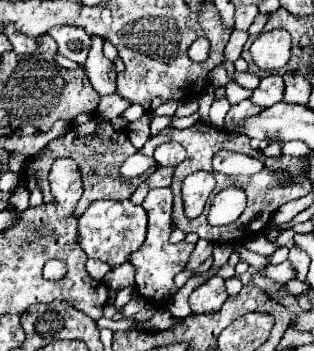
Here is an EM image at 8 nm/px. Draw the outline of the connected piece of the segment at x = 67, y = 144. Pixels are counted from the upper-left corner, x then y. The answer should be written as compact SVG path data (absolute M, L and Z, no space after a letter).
M99 122L99 128L103 128L103 134L87 134L87 132L93 132L93 128L91 130L83 130L83 128L89 128L89 124L87 126L73 126L73 128L77 128L77 132L75 130L69 130L63 138L57 138L57 140L53 140L53 142L49 142L49 146L45 148L47 152L39 158L39 160L35 160L35 162L31 162L29 164L29 168L27 168L27 174L31 174L31 170L35 172L35 178L39 180L39 186L41 186L41 192L43 192L43 198L45 198L45 202L49 204L49 202L53 202L53 196L51 196L51 190L49 190L49 180L47 180L47 174L49 174L49 170L51 170L51 164L55 162L55 158L59 158L59 156L73 156L73 160L77 160L77 164L79 164L79 168L81 168L81 174L83 174L83 196L81 196L81 200L79 200L79 204L77 204L77 208L75 208L75 214L77 214L77 218L87 210L87 206L91 204L91 202L95 202L95 200L127 200L127 198L131 198L131 194L135 192L135 188L139 186L139 184L143 184L145 182L145 178L153 172L153 168L151 170L147 170L145 174L141 174L141 176L137 176L137 178L123 178L121 176L121 172L119 172L119 168L121 168L121 164L133 154L133 144L129 142L129 138L127 138L127 134L115 134L113 132L113 128L109 126L109 122Z

